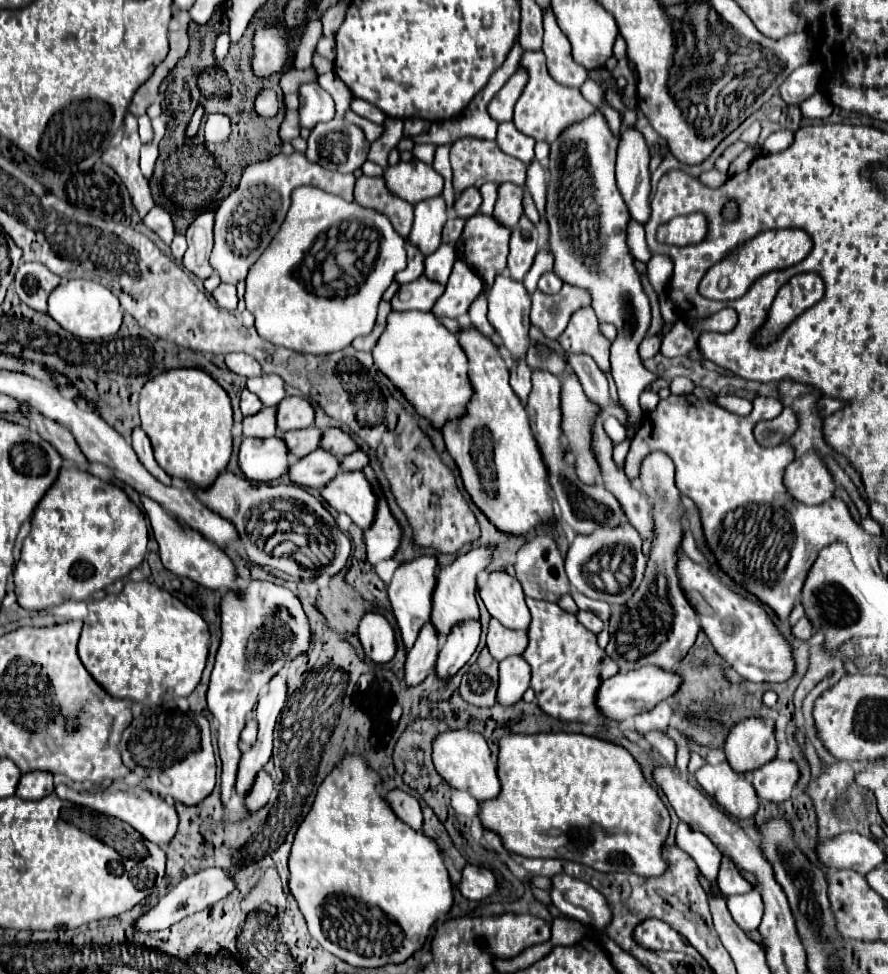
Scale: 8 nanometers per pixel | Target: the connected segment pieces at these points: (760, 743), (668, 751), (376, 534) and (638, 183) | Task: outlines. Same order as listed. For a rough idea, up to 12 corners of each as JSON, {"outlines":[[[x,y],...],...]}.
{"outlines":[[[739,721],[725,743],[729,765],[755,771],[777,755],[775,727]],[[665,731],[645,735],[647,743],[675,765],[677,745]],[[387,499],[377,505],[377,517],[365,531],[369,563],[395,557],[403,529]],[[627,129],[617,151],[617,187],[631,219],[651,217],[649,149]]]}

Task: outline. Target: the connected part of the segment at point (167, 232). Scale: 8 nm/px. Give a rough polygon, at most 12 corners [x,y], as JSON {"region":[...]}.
{"region":[[155,207],[143,223],[167,245],[175,235],[171,211]]}

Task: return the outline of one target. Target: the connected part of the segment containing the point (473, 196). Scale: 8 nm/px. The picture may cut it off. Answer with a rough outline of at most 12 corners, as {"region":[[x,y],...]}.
{"region":[[471,187],[455,201],[455,213],[463,219],[479,211],[483,199]]}

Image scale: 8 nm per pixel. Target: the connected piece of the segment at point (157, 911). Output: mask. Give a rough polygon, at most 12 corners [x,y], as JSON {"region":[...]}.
{"region":[[223,869],[179,881],[135,929],[155,933],[233,891]]}

